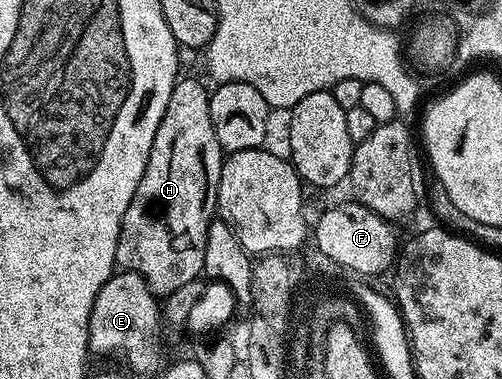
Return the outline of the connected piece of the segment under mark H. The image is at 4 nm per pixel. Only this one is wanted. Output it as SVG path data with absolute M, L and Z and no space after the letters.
M186 78L176 80L173 94L169 94L169 106L153 138L153 150L149 150L145 174L121 222L121 234L115 255L116 265L120 269L138 274L160 298L181 291L186 284L193 283L203 272L207 227L211 225L217 212L215 195L225 159L223 147L217 142L217 134L213 130L213 118L209 114L210 101L209 88L201 81Z

